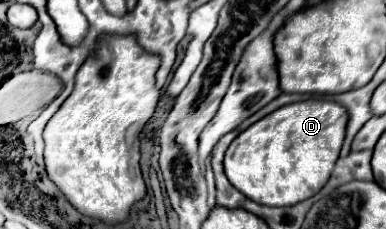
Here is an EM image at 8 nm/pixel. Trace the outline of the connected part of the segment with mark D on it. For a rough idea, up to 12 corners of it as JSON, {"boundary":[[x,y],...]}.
{"boundary":[[310,98],[232,140],[226,176],[258,204],[328,182],[346,108]]}

